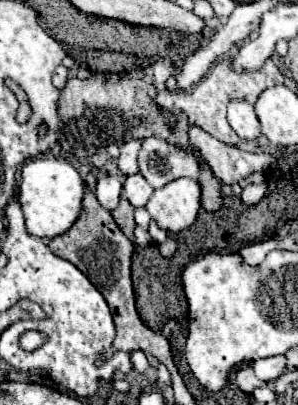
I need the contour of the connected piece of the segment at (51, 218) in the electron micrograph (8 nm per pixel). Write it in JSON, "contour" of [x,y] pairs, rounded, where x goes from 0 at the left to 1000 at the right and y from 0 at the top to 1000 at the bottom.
{"contour":[[[128,388],[87,398],[60,462],[60,496],[74,506],[101,580],[121,580],[134,590],[174,590],[188,580],[208,580],[268,531],[282,447],[262,422],[221,398],[195,398],[181,388]]]}

